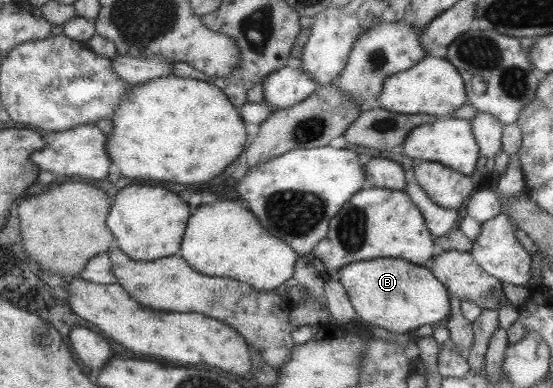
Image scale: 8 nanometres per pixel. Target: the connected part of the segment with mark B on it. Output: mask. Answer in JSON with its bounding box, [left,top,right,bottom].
[337,258,450,333]

